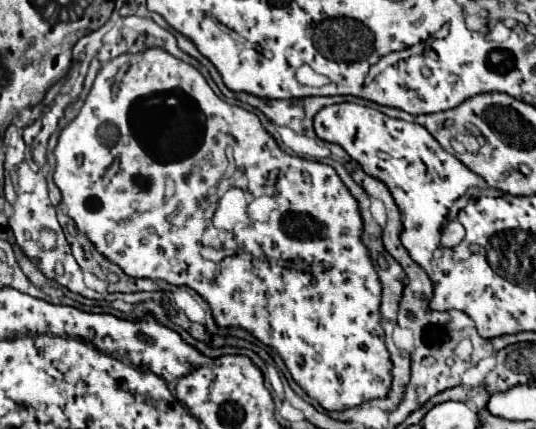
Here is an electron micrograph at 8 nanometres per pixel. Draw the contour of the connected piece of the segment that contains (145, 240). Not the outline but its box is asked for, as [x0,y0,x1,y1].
[54,48,392,412]

